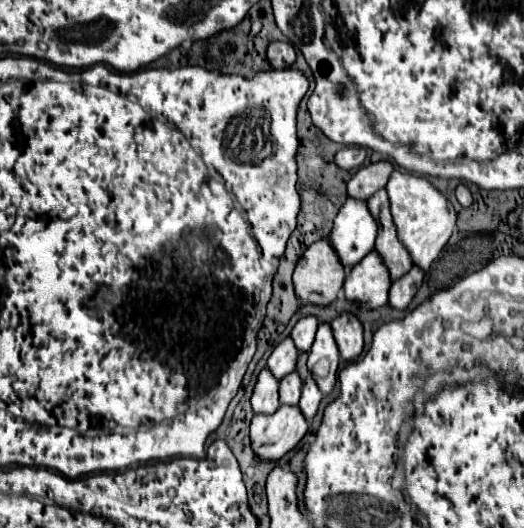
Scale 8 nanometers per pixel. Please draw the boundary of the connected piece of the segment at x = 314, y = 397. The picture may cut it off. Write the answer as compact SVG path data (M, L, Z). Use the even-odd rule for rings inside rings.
M308 375L306 383L304 383L304 387L302 387L300 403L298 403L298 407L300 407L302 415L306 417L306 421L308 421L308 423L310 423L310 421L312 421L312 417L316 415L320 401L322 401L322 393L318 391L318 387L316 387L316 383L314 383L312 375Z

